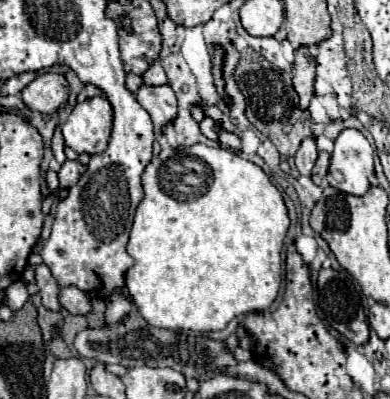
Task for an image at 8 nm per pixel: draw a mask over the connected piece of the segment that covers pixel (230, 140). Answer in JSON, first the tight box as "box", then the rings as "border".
{"box":[219,129,241,153],"border":[[[219,129],[219,143],[221,143],[223,147],[233,149],[235,153],[237,153],[237,151],[241,151],[241,141],[239,141],[239,137],[237,137],[237,135],[233,135],[233,133],[225,133],[223,129]]]}

